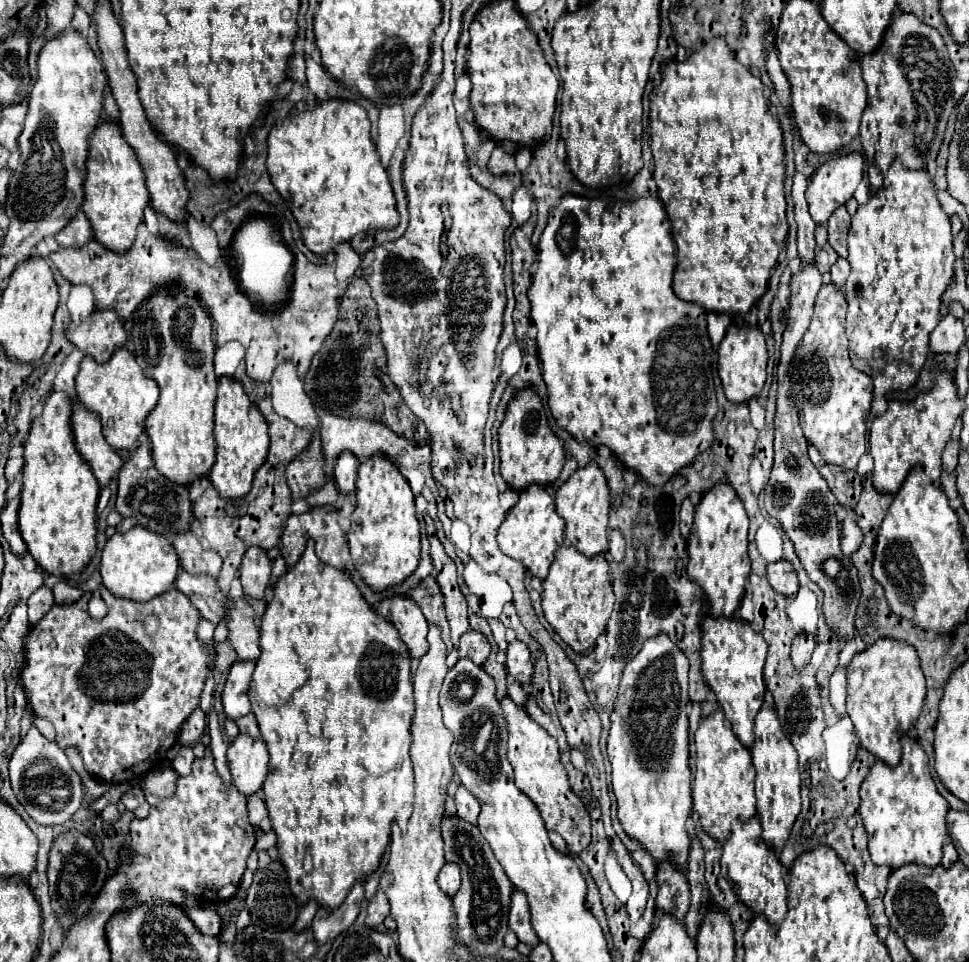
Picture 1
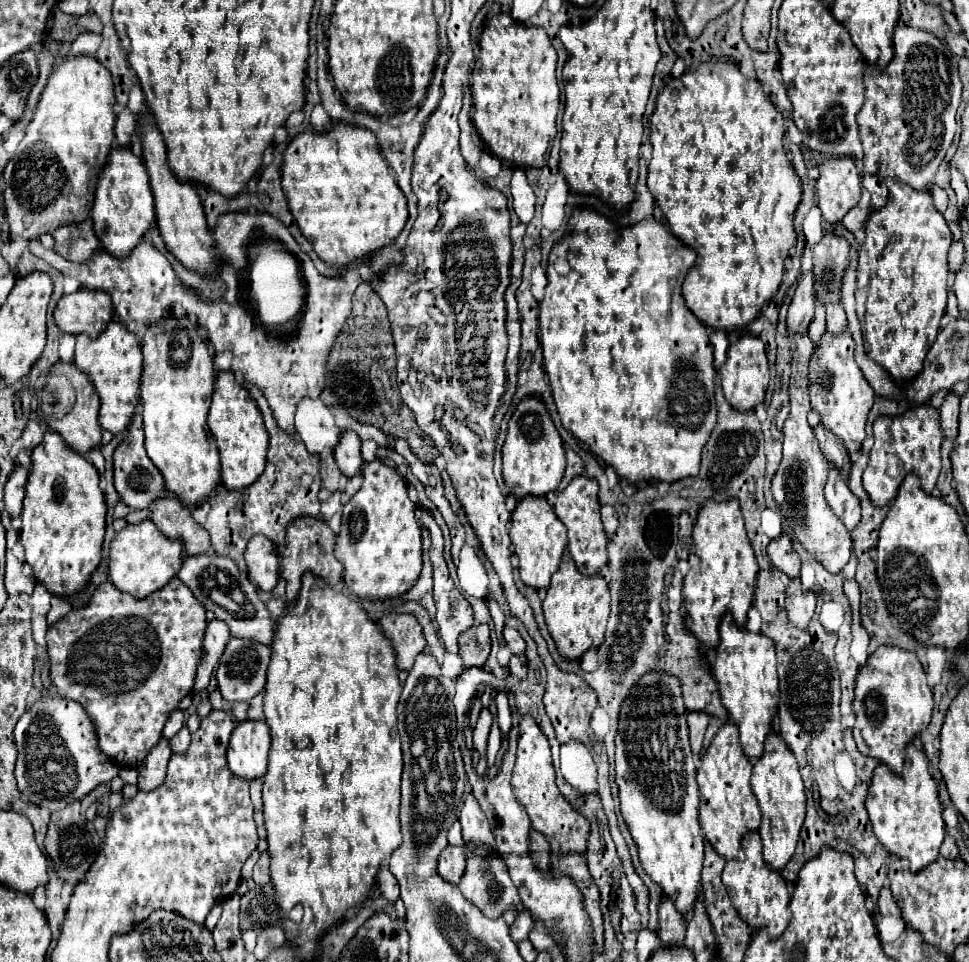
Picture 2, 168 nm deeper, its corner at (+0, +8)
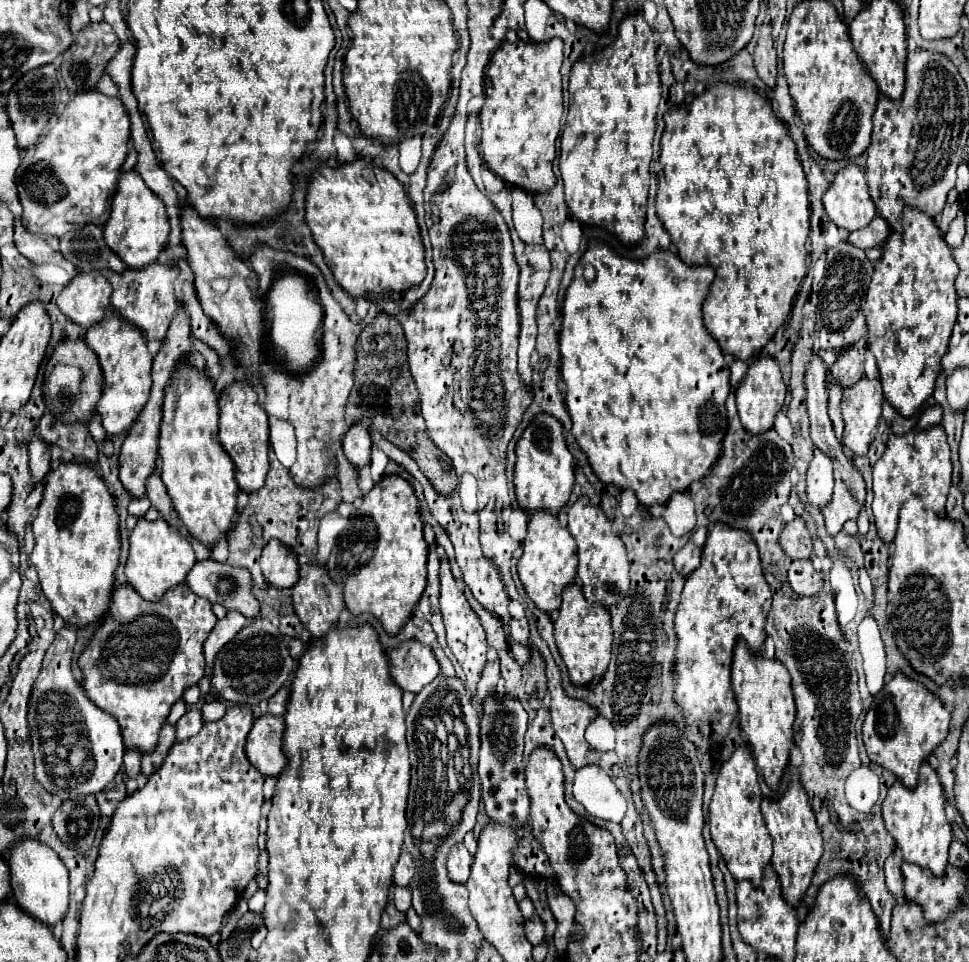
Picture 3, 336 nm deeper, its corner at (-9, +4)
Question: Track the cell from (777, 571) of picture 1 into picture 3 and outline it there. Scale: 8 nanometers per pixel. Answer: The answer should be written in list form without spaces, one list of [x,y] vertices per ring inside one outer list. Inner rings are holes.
[[[800,518],[784,526],[780,534],[780,546],[790,560],[810,560],[812,542],[806,524]]]

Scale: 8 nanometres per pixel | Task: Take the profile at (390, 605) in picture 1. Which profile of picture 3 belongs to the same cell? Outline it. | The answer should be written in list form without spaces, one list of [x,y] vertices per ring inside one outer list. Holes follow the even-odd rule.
[[[404,640],[398,648],[388,654],[392,666],[392,678],[402,690],[418,694],[438,674],[440,666],[432,648],[418,644],[418,640]]]

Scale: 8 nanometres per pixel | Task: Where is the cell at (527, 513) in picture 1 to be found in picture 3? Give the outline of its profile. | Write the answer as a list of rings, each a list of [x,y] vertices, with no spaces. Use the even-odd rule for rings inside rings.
[[[534,510],[528,522],[528,534],[522,542],[522,558],[518,560],[518,576],[520,582],[530,596],[530,600],[544,612],[554,614],[562,604],[562,590],[574,582],[578,556],[576,556],[576,542],[572,534],[558,522],[554,514],[546,510]]]

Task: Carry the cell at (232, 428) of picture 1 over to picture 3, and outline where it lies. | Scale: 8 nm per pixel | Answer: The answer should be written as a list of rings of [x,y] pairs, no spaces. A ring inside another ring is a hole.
[[[232,382],[220,392],[220,444],[236,466],[236,482],[242,492],[256,492],[264,486],[268,474],[268,416],[258,404],[258,396],[248,382]]]

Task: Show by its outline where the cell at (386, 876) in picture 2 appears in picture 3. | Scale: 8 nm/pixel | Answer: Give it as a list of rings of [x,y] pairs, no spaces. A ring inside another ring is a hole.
[[[404,850],[404,852],[400,854],[398,864],[394,866],[394,884],[400,886],[400,888],[406,888],[412,876],[414,876],[414,862],[412,862],[410,854]]]

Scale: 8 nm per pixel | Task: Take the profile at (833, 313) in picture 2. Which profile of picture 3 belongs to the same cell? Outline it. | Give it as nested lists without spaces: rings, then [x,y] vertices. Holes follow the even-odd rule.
[[[858,340],[856,344],[840,350],[838,360],[830,368],[830,372],[826,372],[827,390],[834,382],[838,382],[842,386],[850,386],[864,376],[864,346],[866,346],[866,342]]]

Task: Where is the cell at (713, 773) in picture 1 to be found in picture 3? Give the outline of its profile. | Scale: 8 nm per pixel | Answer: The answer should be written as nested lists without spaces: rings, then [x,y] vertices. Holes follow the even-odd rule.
[[[738,746],[734,754],[720,768],[716,780],[716,790],[708,806],[710,832],[732,876],[736,880],[752,880],[754,884],[762,882],[762,870],[772,856],[772,836],[764,824],[760,802],[762,802],[762,792],[758,784],[754,758],[746,746]]]

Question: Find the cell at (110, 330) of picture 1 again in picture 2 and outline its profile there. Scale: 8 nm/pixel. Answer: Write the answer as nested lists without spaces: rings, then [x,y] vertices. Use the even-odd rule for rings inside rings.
[[[83,286],[73,294],[63,294],[53,316],[63,332],[85,332],[91,338],[97,338],[113,318],[111,296],[107,296],[103,290]]]

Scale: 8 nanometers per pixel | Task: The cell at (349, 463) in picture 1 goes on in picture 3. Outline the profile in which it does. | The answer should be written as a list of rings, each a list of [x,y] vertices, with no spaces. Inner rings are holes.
[[[354,424],[344,440],[342,440],[342,448],[344,454],[348,456],[348,462],[354,468],[362,468],[370,464],[370,448],[372,448],[372,440],[370,440],[370,430],[364,424]]]

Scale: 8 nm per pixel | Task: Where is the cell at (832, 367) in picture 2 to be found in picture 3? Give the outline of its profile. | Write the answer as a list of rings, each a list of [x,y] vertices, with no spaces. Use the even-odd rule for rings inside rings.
[[[860,378],[854,386],[842,392],[842,418],[844,418],[844,446],[854,454],[866,454],[876,436],[882,414],[884,392],[880,378]]]

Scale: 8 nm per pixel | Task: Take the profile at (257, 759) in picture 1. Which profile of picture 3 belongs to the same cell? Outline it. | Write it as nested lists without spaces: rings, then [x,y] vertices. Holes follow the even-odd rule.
[[[264,714],[254,720],[254,726],[246,740],[246,756],[248,762],[264,776],[278,776],[286,766],[286,758],[282,752],[282,734],[282,718]]]

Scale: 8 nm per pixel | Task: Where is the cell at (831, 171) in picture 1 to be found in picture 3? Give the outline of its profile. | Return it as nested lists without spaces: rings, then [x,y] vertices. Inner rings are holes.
[[[854,164],[836,172],[836,178],[822,200],[830,220],[848,232],[868,226],[876,216],[864,172]]]

